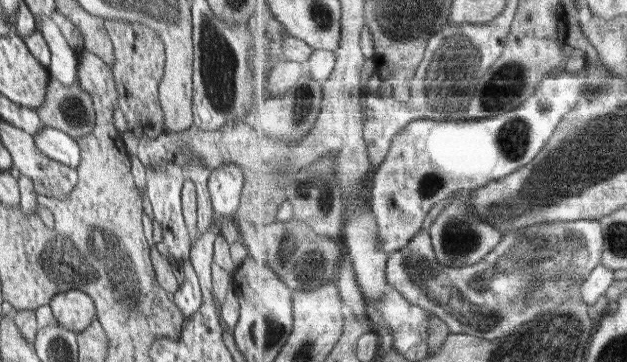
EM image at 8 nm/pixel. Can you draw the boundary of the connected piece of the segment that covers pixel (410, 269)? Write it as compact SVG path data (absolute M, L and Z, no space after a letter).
M601 220L548 222L512 230L483 261L467 267L451 268L440 260L433 235L423 230L407 247L393 252L388 276L404 299L419 305L423 313L433 313L444 318L453 331L485 339L499 339L515 333L527 321L533 321L551 309L557 311L558 307L553 305L573 303L575 298L581 298L582 286L588 277L605 263L606 248L605 225Z

